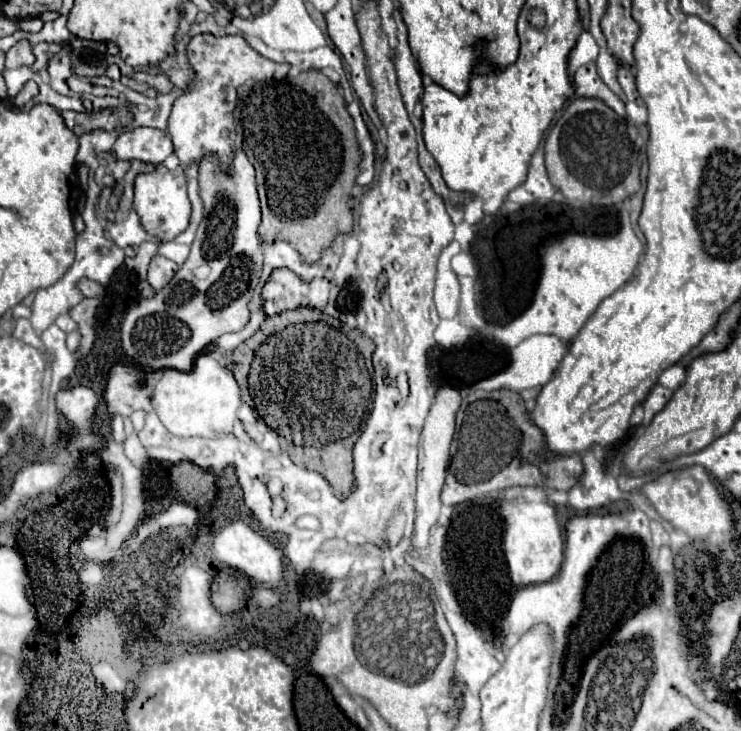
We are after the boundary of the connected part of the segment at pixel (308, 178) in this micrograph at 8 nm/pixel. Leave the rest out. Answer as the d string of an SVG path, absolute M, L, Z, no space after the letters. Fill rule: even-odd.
M307 71L299 77L283 81L257 81L239 101L241 121L245 129L245 153L257 171L257 191L261 199L261 227L263 239L287 239L297 251L311 263L319 259L321 249L329 247L339 233L351 231L353 217L347 205L355 177L359 173L359 147L355 139L355 125L345 109L343 95L337 95L337 87L321 73Z

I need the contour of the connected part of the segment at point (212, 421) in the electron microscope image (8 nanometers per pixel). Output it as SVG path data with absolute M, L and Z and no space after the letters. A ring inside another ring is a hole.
M217 347L201 354L207 353L210 355L199 355L195 359L191 371L164 369L163 377L155 385L151 405L155 407L161 423L177 437L219 437L231 433L233 423L237 421L241 399L239 385L233 377L232 353Z

